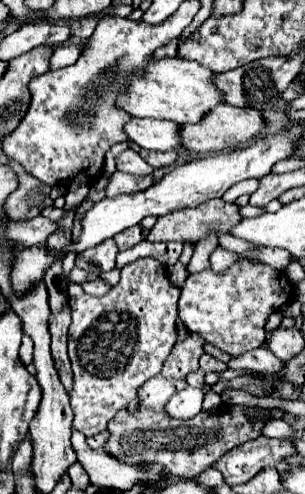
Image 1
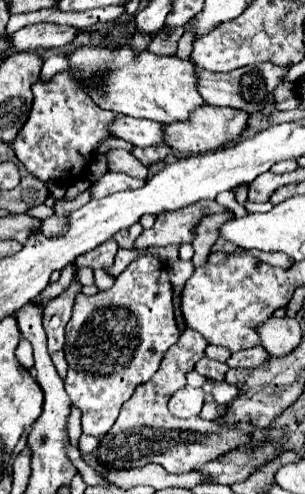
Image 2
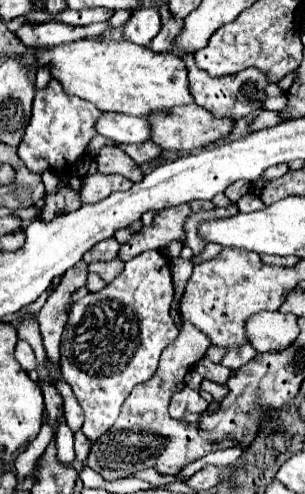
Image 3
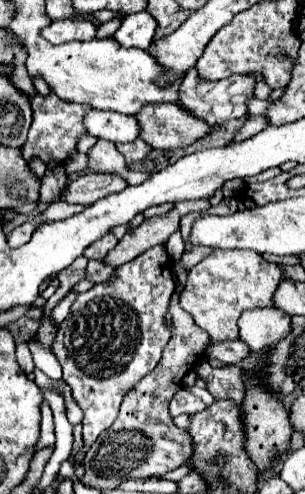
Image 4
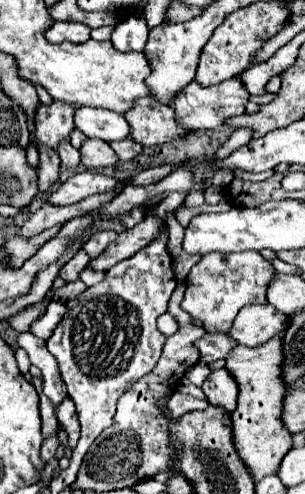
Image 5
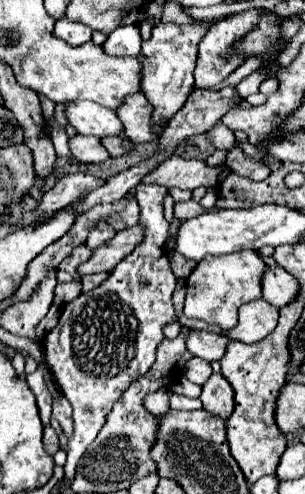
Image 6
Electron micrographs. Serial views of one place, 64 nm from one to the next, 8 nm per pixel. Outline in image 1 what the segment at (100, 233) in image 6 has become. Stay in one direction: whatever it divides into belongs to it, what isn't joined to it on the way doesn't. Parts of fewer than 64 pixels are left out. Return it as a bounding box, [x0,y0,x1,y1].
[76,240,118,274]

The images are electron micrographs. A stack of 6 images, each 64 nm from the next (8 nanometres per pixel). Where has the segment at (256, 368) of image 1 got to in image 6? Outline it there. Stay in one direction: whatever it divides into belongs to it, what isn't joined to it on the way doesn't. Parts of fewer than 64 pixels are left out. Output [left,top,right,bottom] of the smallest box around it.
[186,330,230,362]

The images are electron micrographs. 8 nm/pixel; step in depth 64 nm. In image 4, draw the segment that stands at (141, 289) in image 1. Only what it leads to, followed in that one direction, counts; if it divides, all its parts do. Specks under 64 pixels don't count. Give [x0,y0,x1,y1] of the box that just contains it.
[52,246,176,448]

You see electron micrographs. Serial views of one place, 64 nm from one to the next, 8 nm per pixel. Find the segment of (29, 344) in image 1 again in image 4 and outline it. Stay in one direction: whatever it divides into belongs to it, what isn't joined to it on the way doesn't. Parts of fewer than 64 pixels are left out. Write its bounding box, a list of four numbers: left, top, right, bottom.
[16,342,34,374]

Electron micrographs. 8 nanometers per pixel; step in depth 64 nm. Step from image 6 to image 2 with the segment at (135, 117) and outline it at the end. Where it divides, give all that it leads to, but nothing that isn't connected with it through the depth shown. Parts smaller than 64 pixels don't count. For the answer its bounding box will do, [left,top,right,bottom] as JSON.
[164,106,250,154]

